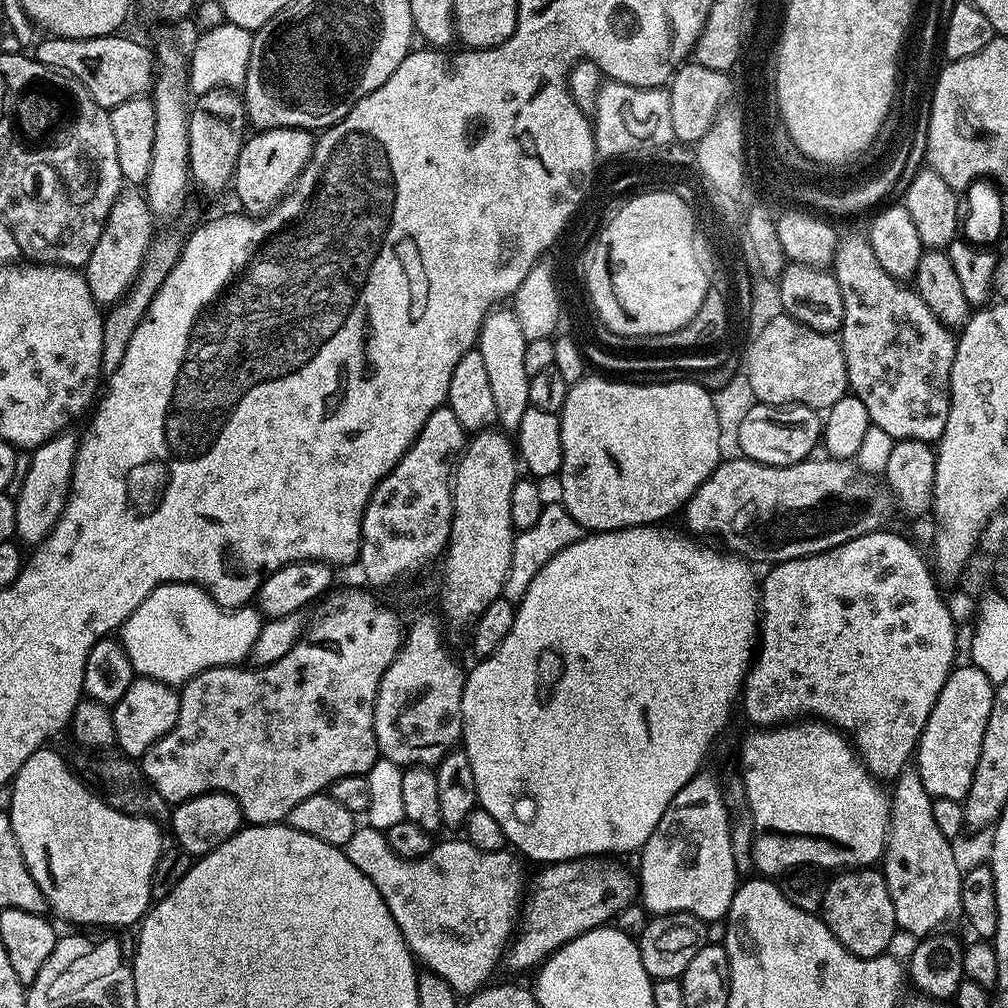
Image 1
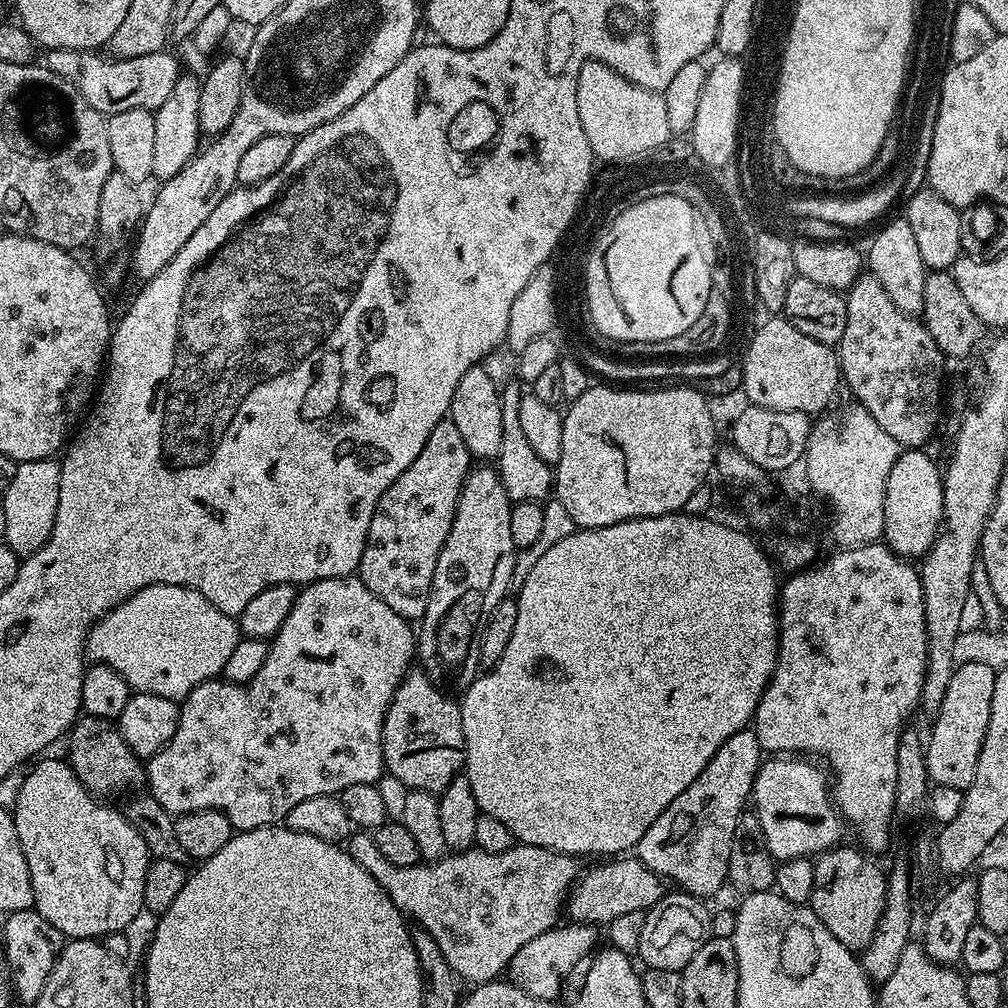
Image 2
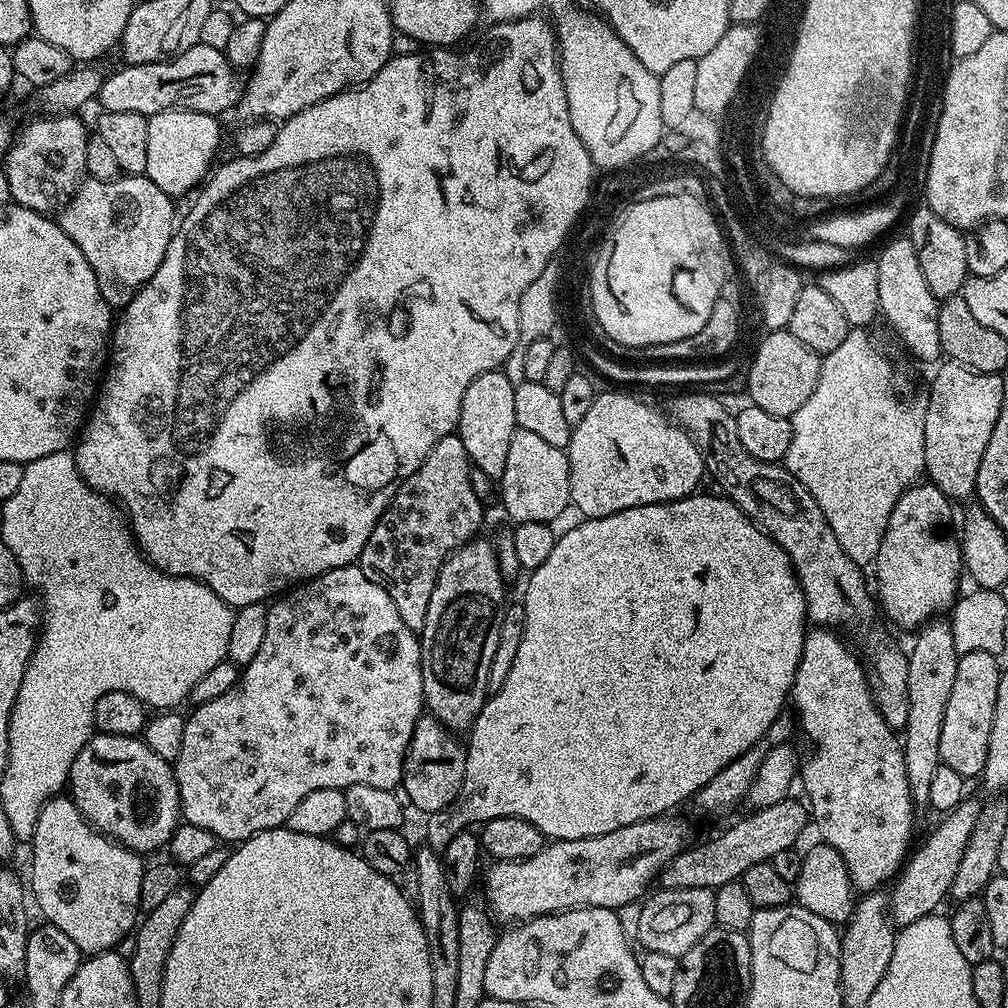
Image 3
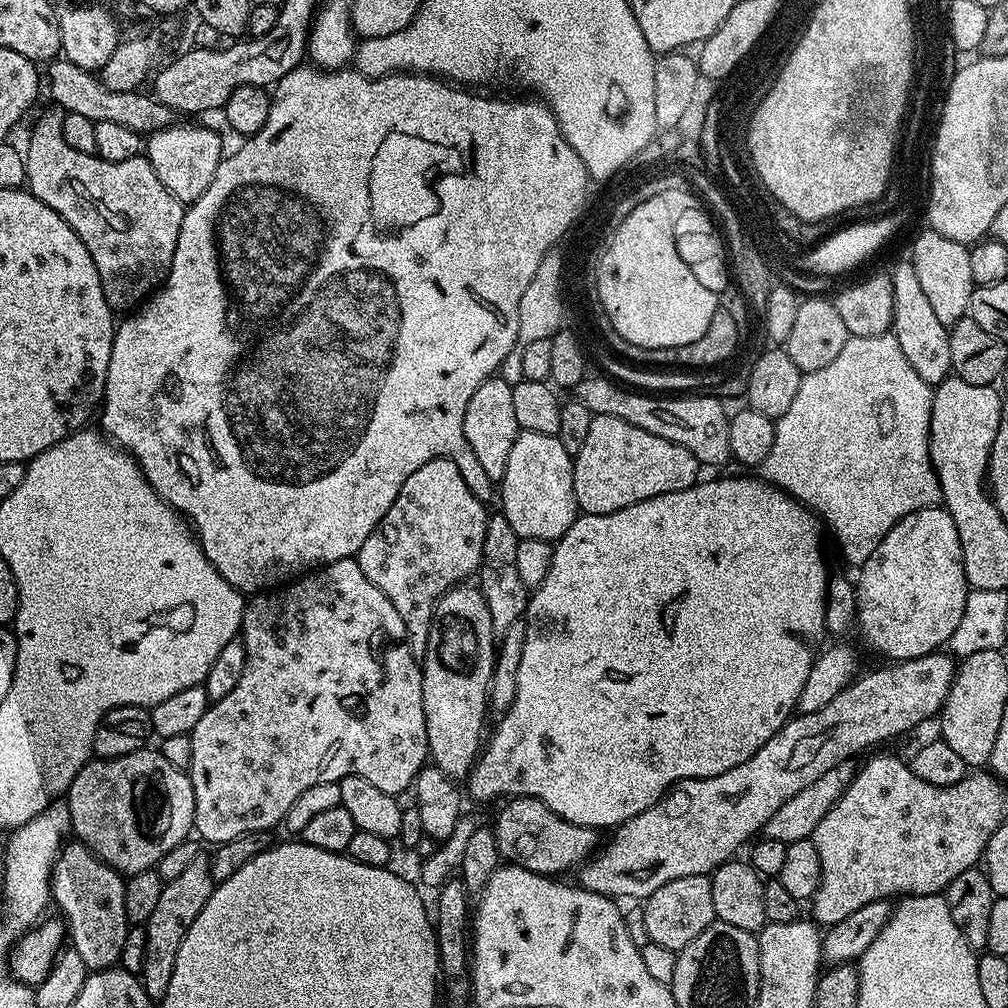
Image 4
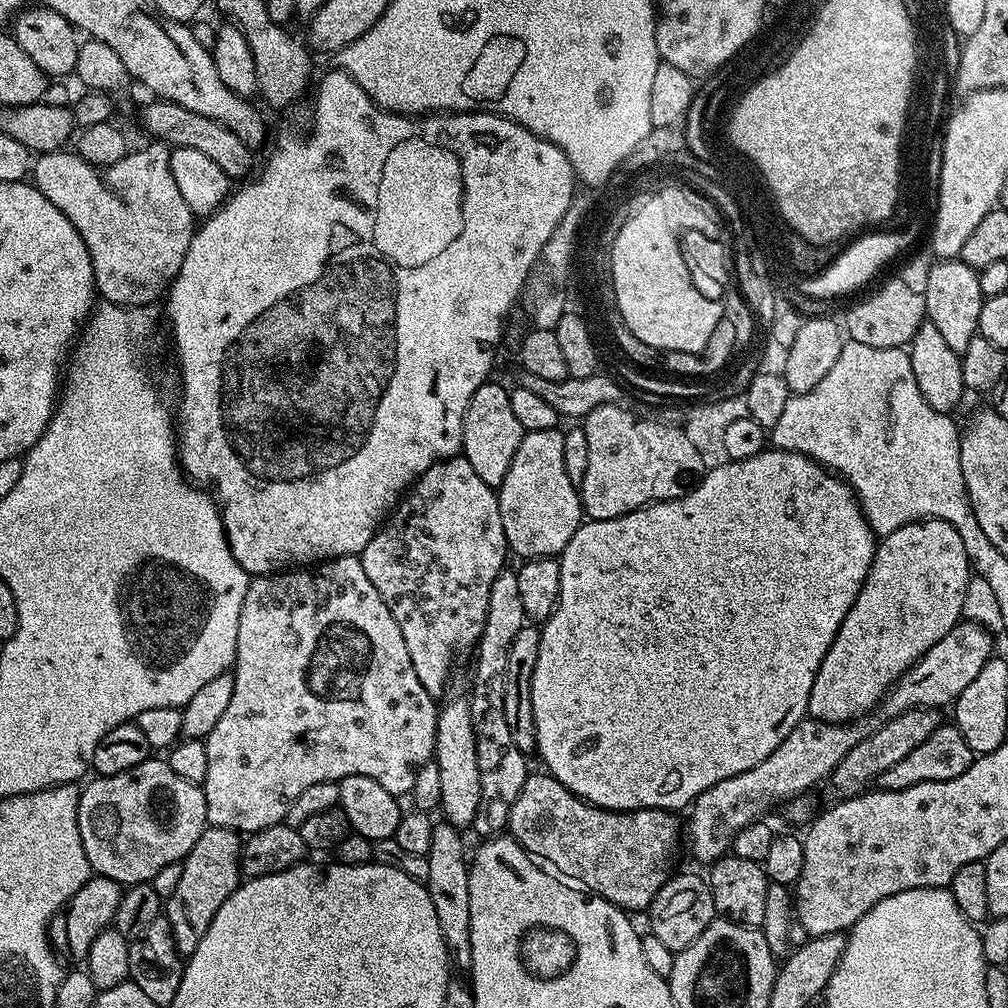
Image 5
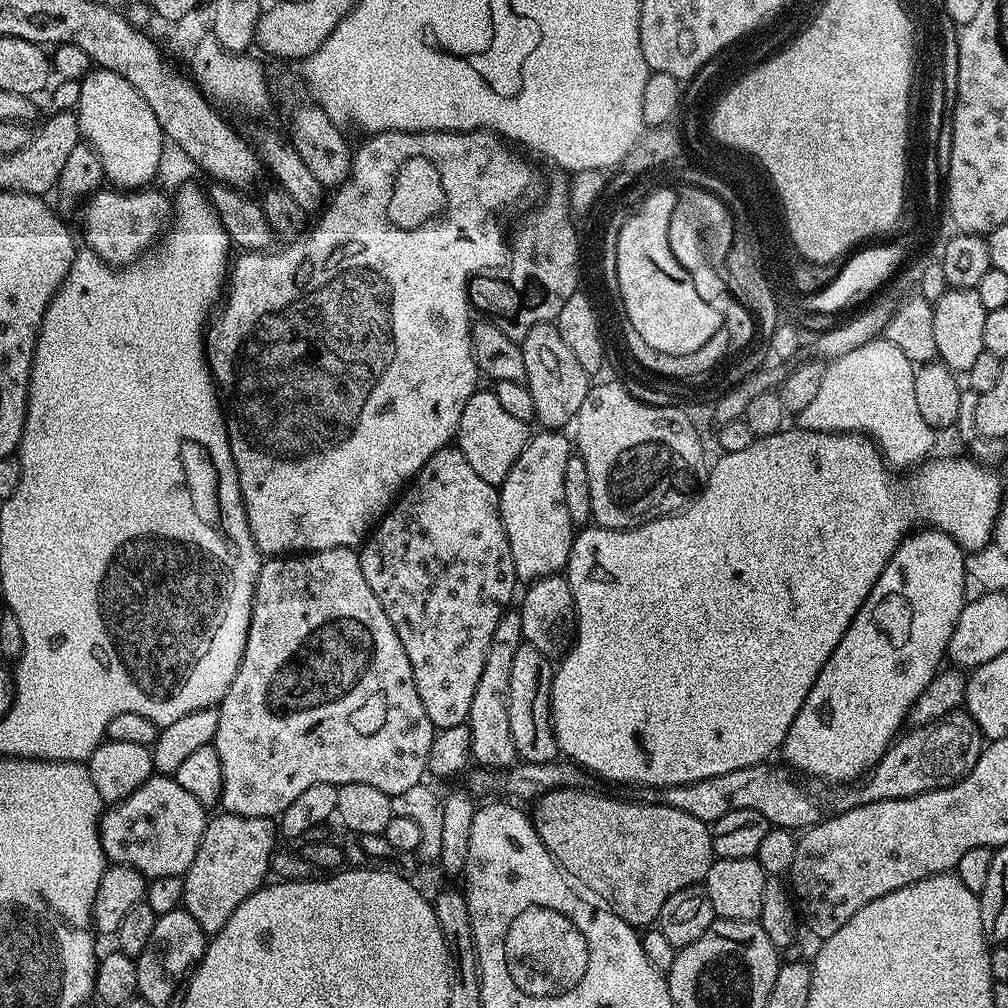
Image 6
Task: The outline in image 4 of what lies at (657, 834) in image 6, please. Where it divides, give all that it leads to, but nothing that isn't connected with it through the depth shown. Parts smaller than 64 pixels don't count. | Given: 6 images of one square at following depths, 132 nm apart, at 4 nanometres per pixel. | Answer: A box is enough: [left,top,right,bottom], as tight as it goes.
[491,796,597,878]

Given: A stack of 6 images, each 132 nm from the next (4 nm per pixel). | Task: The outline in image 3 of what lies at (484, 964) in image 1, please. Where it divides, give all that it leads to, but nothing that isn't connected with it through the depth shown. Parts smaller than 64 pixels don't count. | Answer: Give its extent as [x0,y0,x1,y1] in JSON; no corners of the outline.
[483,814,689,922]

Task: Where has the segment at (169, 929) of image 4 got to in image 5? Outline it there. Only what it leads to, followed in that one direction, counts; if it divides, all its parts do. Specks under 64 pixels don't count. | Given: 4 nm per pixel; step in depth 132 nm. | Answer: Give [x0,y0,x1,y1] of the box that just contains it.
[166,826,242,954]

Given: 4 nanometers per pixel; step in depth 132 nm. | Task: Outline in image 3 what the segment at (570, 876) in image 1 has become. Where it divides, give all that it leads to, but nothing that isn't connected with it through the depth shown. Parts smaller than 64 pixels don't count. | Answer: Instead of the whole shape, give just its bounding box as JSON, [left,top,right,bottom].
[658,798,810,890]

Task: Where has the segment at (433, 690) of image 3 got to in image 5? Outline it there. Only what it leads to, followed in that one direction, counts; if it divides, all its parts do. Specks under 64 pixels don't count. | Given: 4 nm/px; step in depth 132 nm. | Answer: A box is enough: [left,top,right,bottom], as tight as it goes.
[434,696,482,830]

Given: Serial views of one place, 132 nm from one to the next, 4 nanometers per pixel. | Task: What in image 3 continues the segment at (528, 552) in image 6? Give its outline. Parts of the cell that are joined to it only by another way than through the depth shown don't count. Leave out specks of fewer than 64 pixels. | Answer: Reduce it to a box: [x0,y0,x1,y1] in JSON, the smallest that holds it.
[498,430,572,522]

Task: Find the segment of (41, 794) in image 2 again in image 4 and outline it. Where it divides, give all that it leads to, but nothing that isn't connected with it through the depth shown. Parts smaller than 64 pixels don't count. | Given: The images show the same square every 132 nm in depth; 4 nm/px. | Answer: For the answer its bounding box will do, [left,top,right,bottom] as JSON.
[51,842,130,970]

